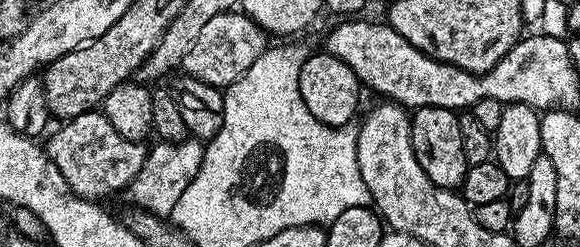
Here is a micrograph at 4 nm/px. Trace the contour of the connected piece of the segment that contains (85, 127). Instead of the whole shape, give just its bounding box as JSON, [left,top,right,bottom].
[44,111,147,201]

